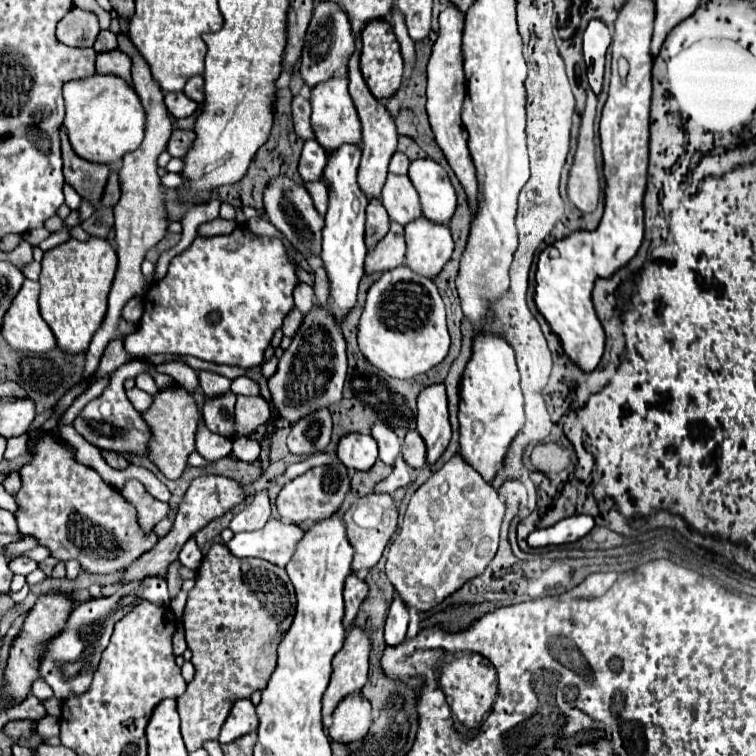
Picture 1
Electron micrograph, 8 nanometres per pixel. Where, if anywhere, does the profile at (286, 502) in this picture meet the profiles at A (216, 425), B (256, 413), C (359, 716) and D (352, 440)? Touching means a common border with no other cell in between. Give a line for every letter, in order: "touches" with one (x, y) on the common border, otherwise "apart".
A: apart
B: apart
C: apart
D: touches (343, 464)

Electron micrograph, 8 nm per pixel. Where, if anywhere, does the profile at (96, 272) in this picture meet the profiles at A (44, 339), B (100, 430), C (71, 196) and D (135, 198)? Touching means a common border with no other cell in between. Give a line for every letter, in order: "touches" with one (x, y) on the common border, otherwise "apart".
A: touches (42, 316)
B: apart
C: apart
D: touches (107, 299)

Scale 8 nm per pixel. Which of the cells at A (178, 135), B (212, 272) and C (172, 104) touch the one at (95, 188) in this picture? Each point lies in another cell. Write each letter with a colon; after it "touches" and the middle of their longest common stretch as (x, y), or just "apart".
A: apart
B: apart
C: apart

